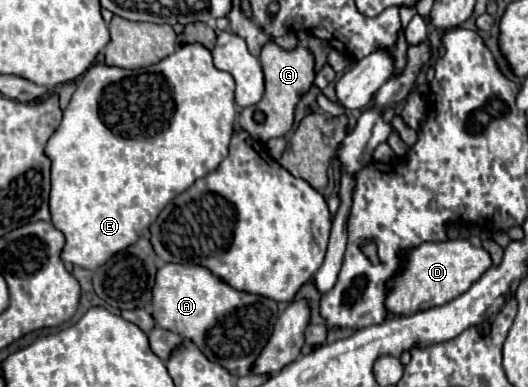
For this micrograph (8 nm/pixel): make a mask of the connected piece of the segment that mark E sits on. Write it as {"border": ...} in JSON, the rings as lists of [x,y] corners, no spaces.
{"border":[[[197,42],[183,44],[171,56],[167,56],[165,60],[149,68],[125,70],[125,68],[107,66],[107,64],[95,64],[93,68],[89,68],[77,82],[77,90],[69,106],[63,110],[63,120],[45,146],[45,154],[51,160],[51,196],[49,196],[51,222],[65,236],[65,248],[61,252],[61,260],[91,270],[91,268],[103,266],[103,262],[107,262],[111,254],[123,250],[123,246],[131,246],[131,242],[137,242],[143,230],[147,230],[151,222],[155,222],[155,218],[159,216],[159,210],[163,210],[163,206],[167,206],[167,202],[171,202],[175,194],[185,192],[197,178],[203,178],[209,172],[217,170],[219,162],[227,158],[229,140],[233,134],[233,122],[235,122],[235,80],[229,72],[221,72],[213,66],[211,52],[203,44],[197,44]]]}

